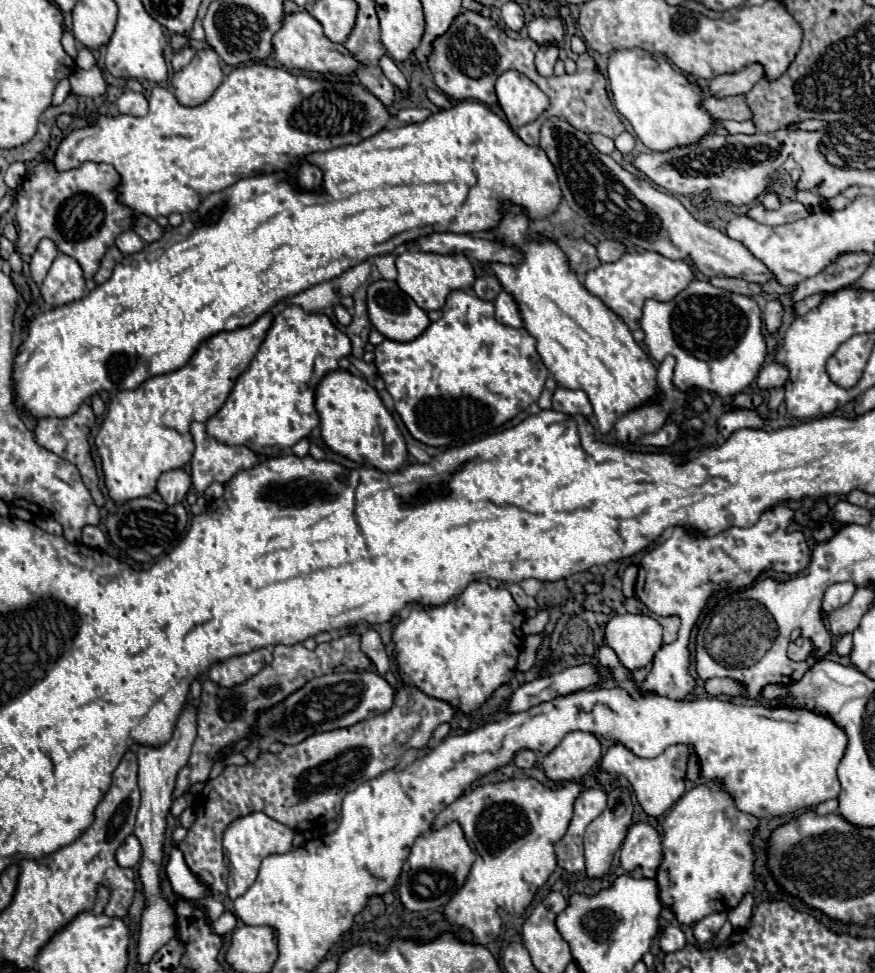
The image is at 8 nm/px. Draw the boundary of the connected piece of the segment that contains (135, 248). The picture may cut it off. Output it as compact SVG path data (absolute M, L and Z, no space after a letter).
M128 230L128 232L122 232L122 236L118 236L116 246L120 248L122 254L128 256L128 254L136 254L136 252L140 252L140 250L144 248L144 242L136 236L136 232Z

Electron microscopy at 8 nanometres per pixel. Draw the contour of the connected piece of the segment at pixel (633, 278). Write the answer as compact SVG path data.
M626 252L620 260L612 264L600 264L598 268L590 270L584 278L584 286L588 288L588 292L598 296L610 310L614 310L634 332L640 328L642 304L646 298L668 302L692 280L694 272L684 260L670 260L658 252Z

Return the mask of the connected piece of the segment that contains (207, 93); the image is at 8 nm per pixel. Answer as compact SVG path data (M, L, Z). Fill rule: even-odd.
M212 48L198 50L192 62L172 76L172 88L182 106L198 106L206 102L222 84L222 68Z

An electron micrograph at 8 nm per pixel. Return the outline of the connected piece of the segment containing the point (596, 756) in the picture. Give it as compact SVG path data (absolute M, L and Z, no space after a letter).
M570 732L546 756L544 770L550 780L580 780L600 760L600 742L590 732Z

